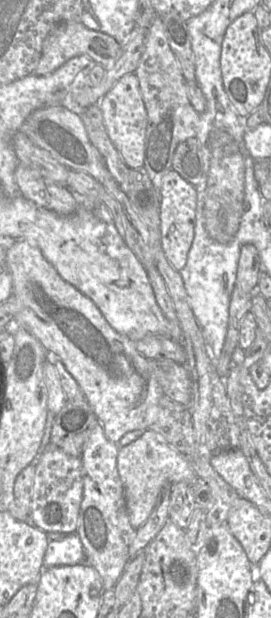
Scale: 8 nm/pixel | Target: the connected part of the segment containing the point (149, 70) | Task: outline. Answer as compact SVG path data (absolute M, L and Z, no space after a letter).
M156 16L147 31L147 38L139 64L134 72L148 117L145 134L143 167L153 183L160 189L163 176L172 168L178 144L196 137L200 113L188 99L187 82L166 36L162 17Z

